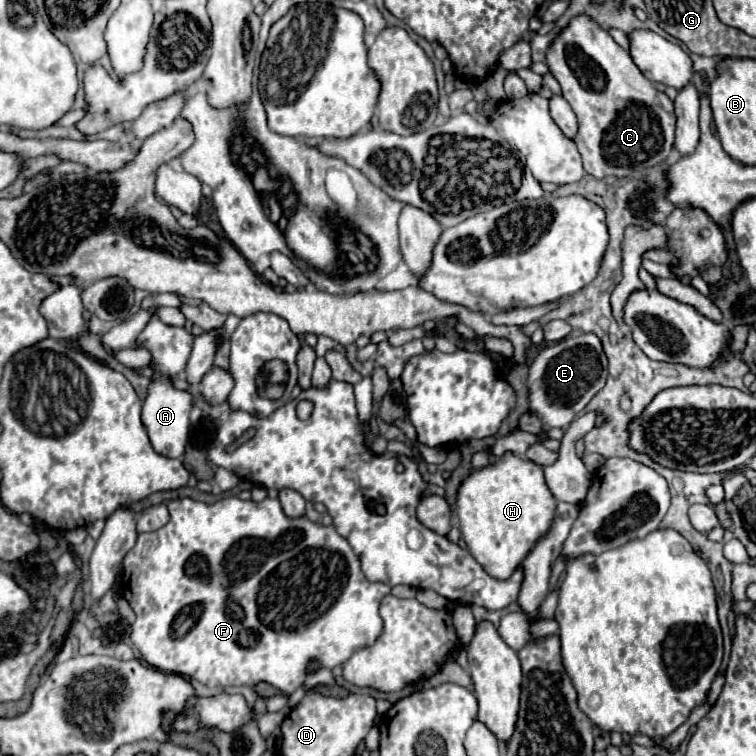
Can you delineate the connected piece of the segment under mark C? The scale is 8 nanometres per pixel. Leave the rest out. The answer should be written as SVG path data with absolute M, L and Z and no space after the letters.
M576 15L570 19L570 23L548 45L546 65L548 65L548 71L560 83L562 95L572 105L578 117L578 133L574 141L582 155L586 173L598 179L608 175L624 177L632 171L654 167L668 157L674 145L674 127L676 127L672 101L666 97L666 93L656 91L652 81L642 77L630 53L622 49L610 37L610 33L604 31L592 17Z

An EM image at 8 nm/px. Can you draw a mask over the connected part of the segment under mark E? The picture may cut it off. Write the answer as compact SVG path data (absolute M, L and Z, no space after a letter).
M576 333L542 349L528 371L530 411L548 429L564 429L606 383L608 361L594 333Z

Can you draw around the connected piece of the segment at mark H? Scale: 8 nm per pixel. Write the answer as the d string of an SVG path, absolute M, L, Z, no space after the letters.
M506 453L502 459L498 459L494 465L488 465L480 471L474 471L458 489L458 501L456 501L456 515L460 521L462 537L474 555L474 559L486 569L488 575L494 579L508 579L524 561L524 557L532 551L532 547L538 543L540 537L544 537L554 521L556 515L556 497L546 485L542 467L524 459L516 457L512 453Z

